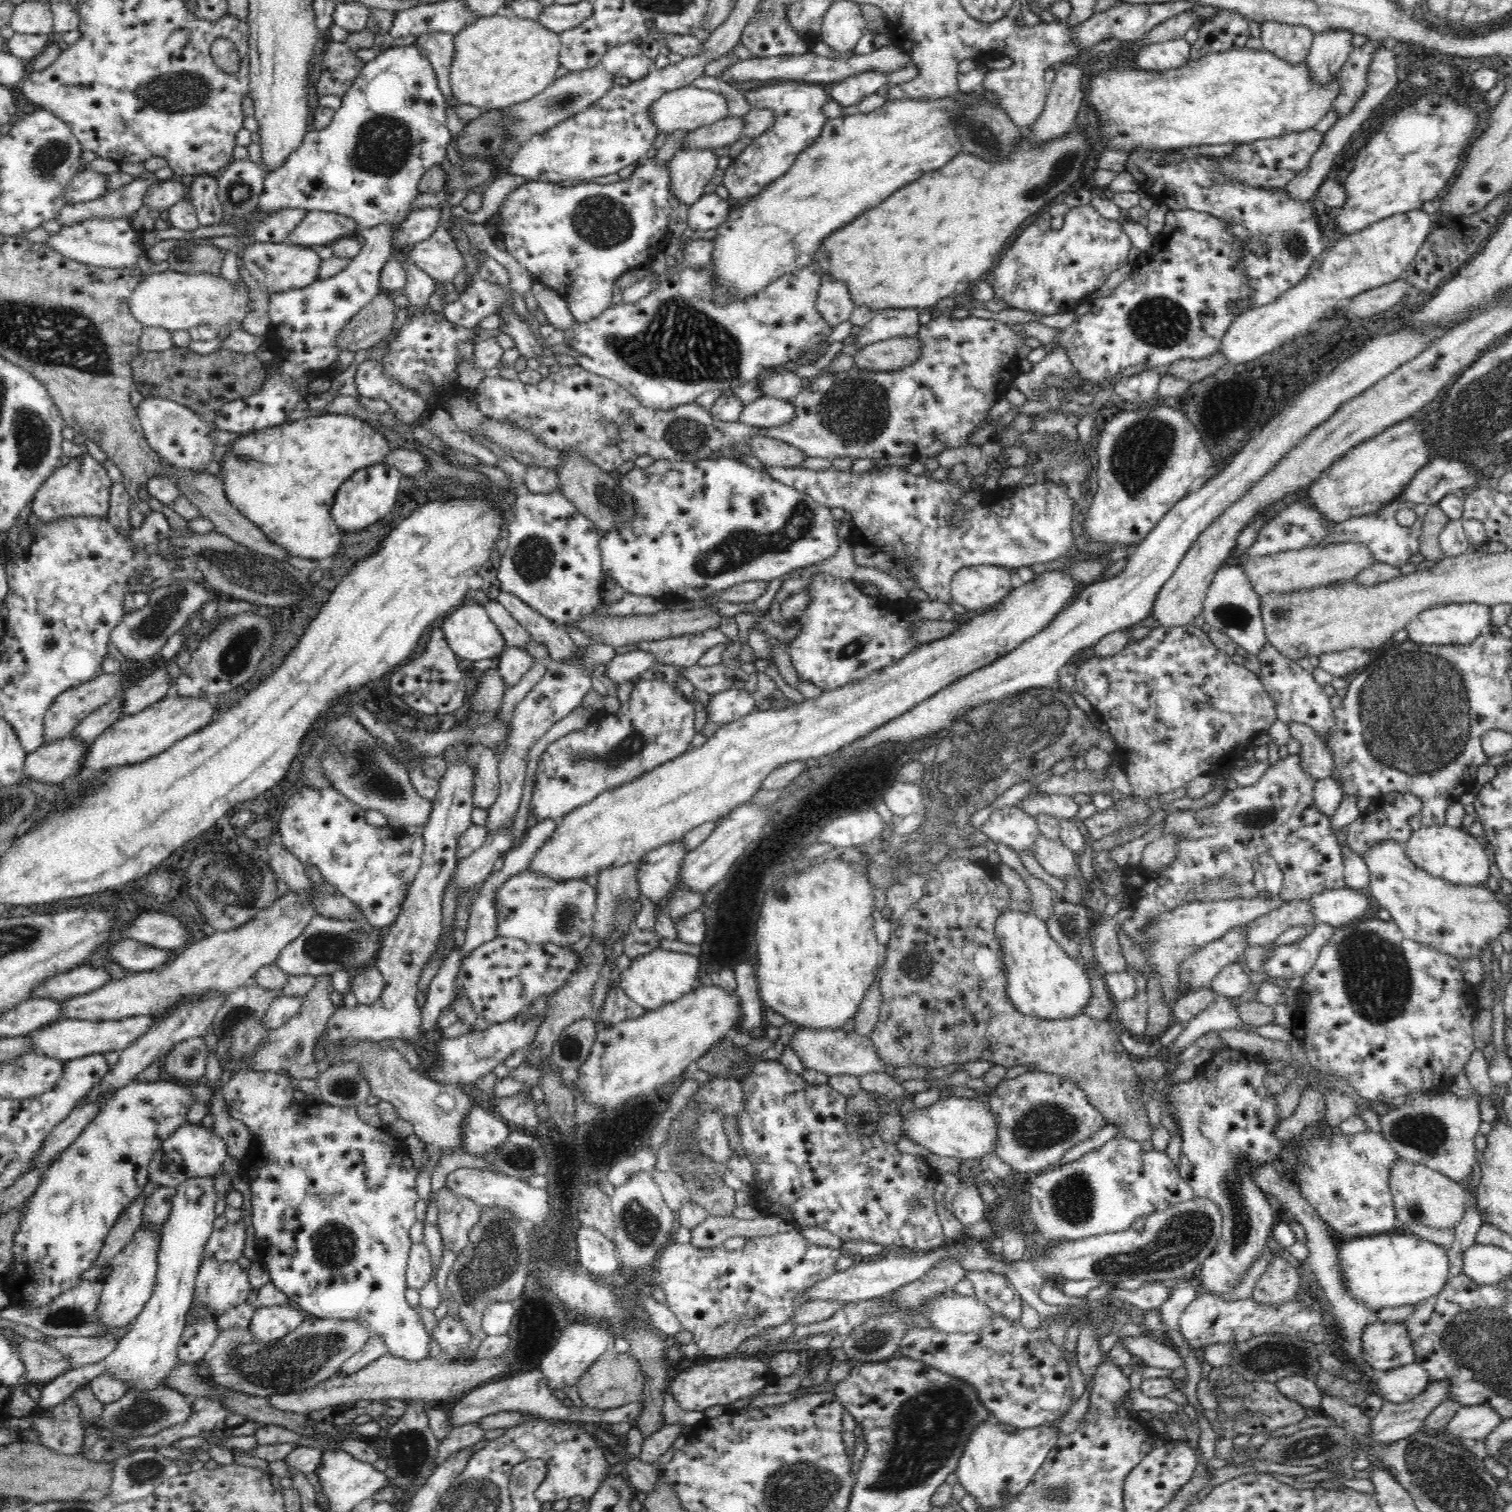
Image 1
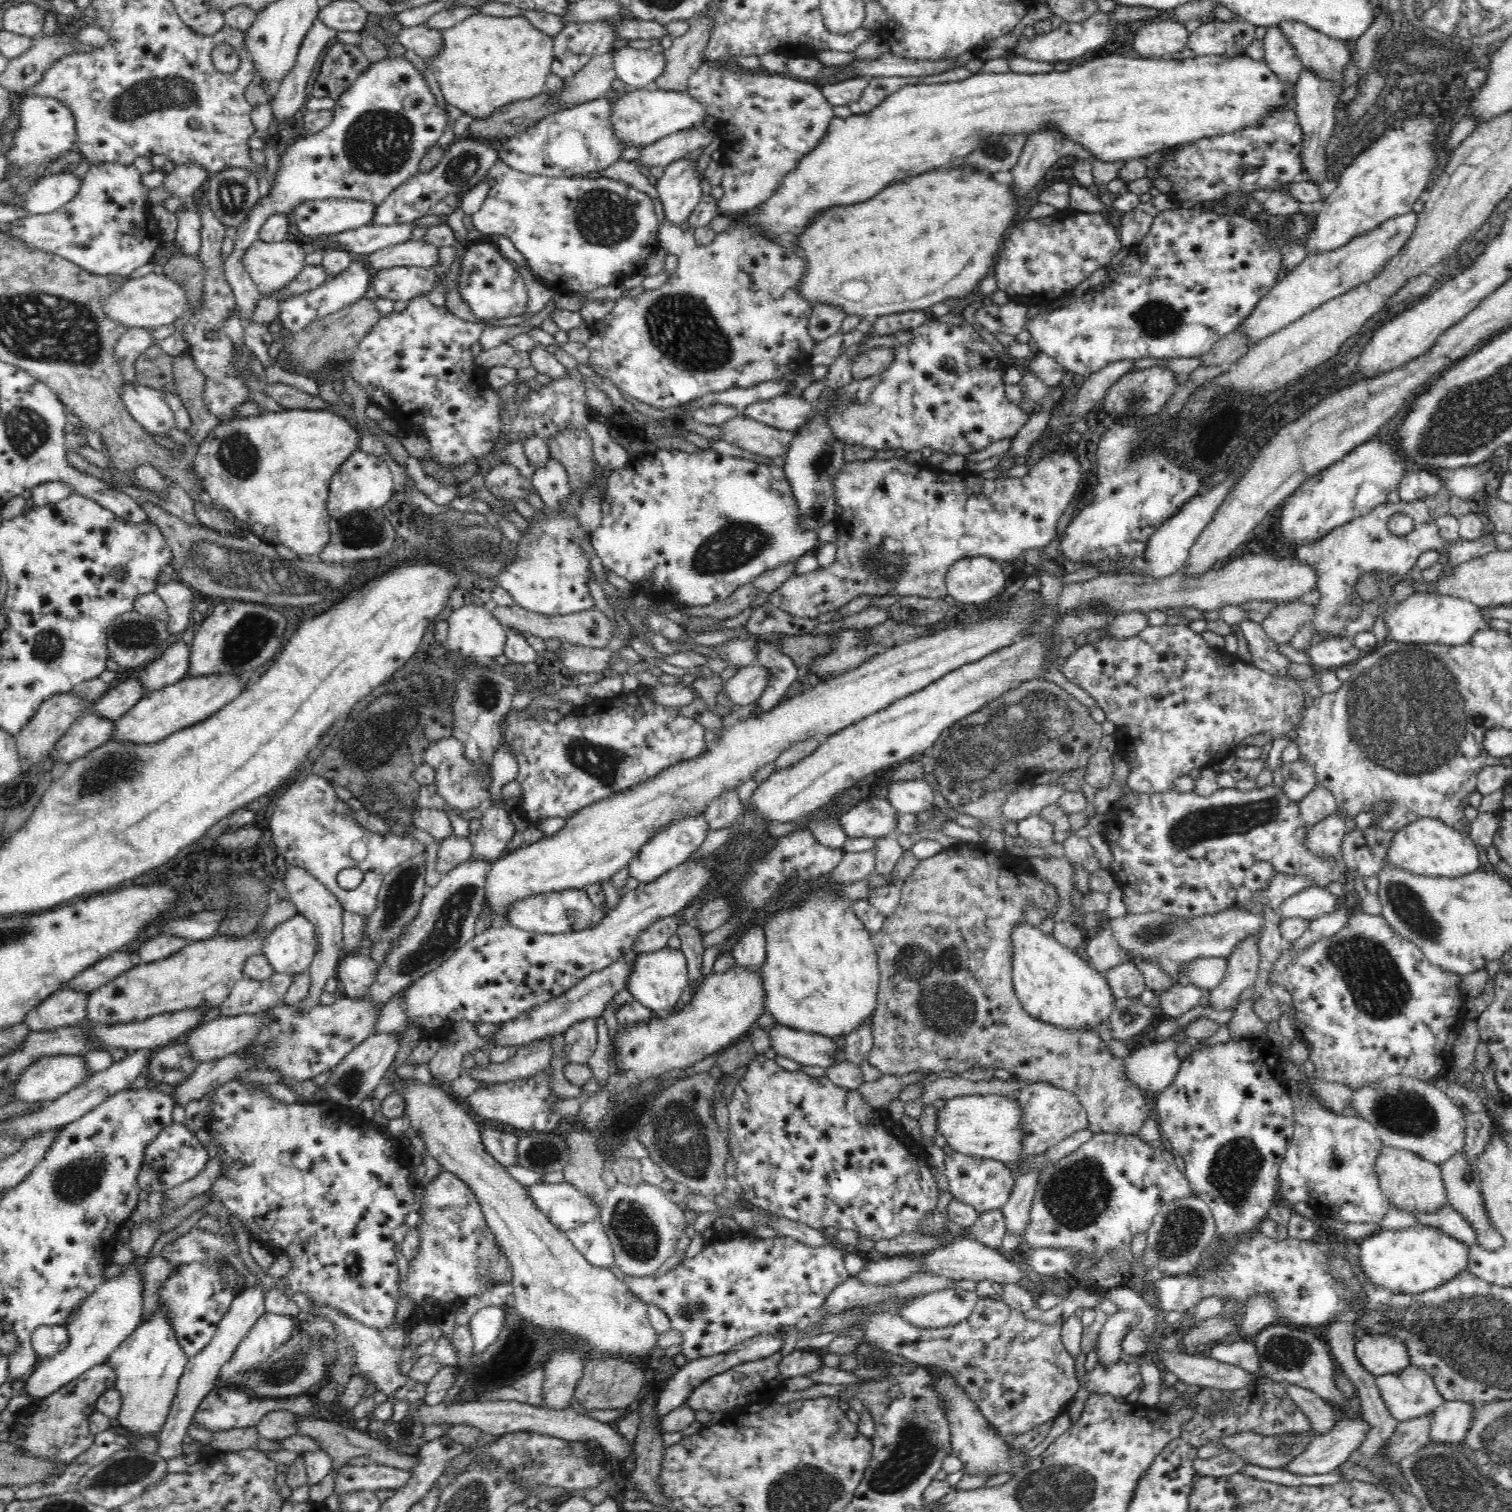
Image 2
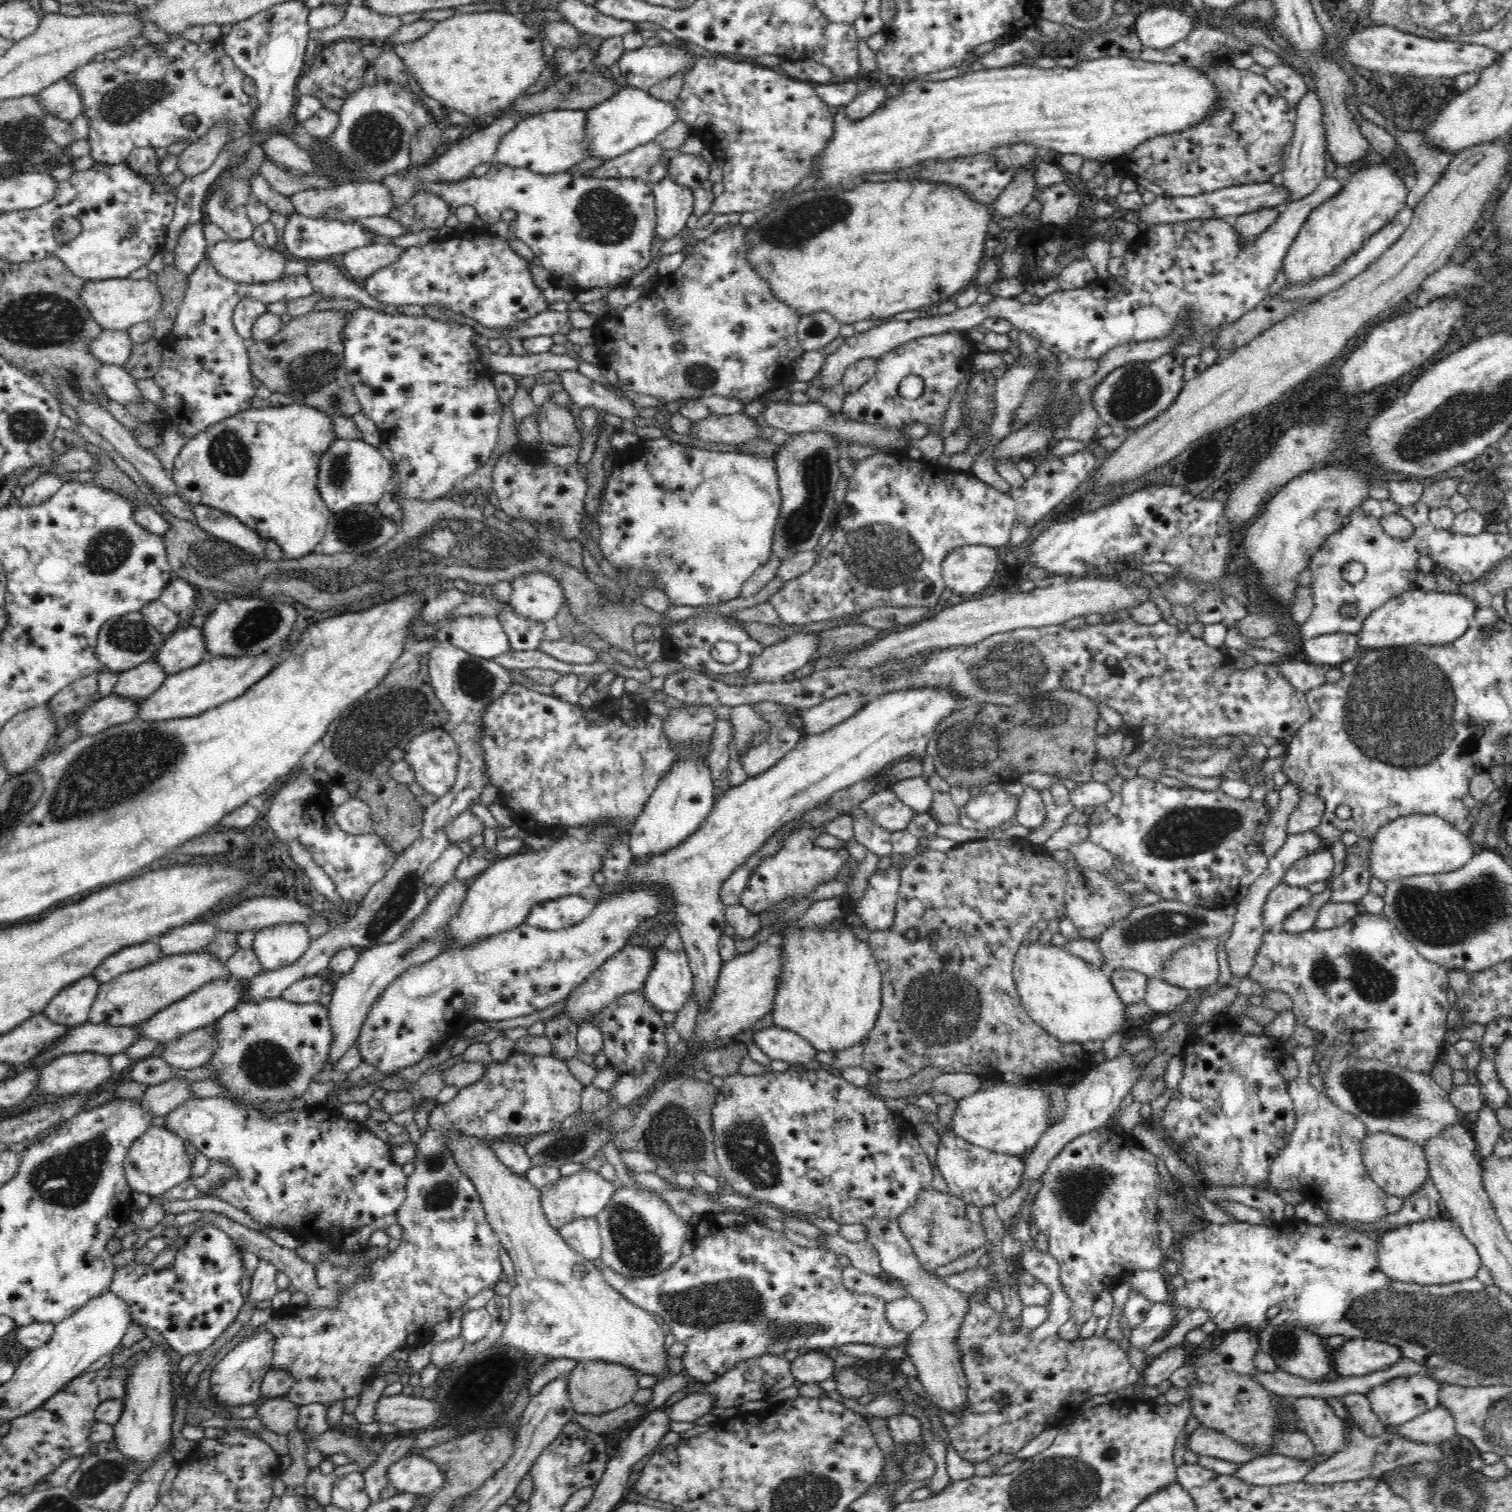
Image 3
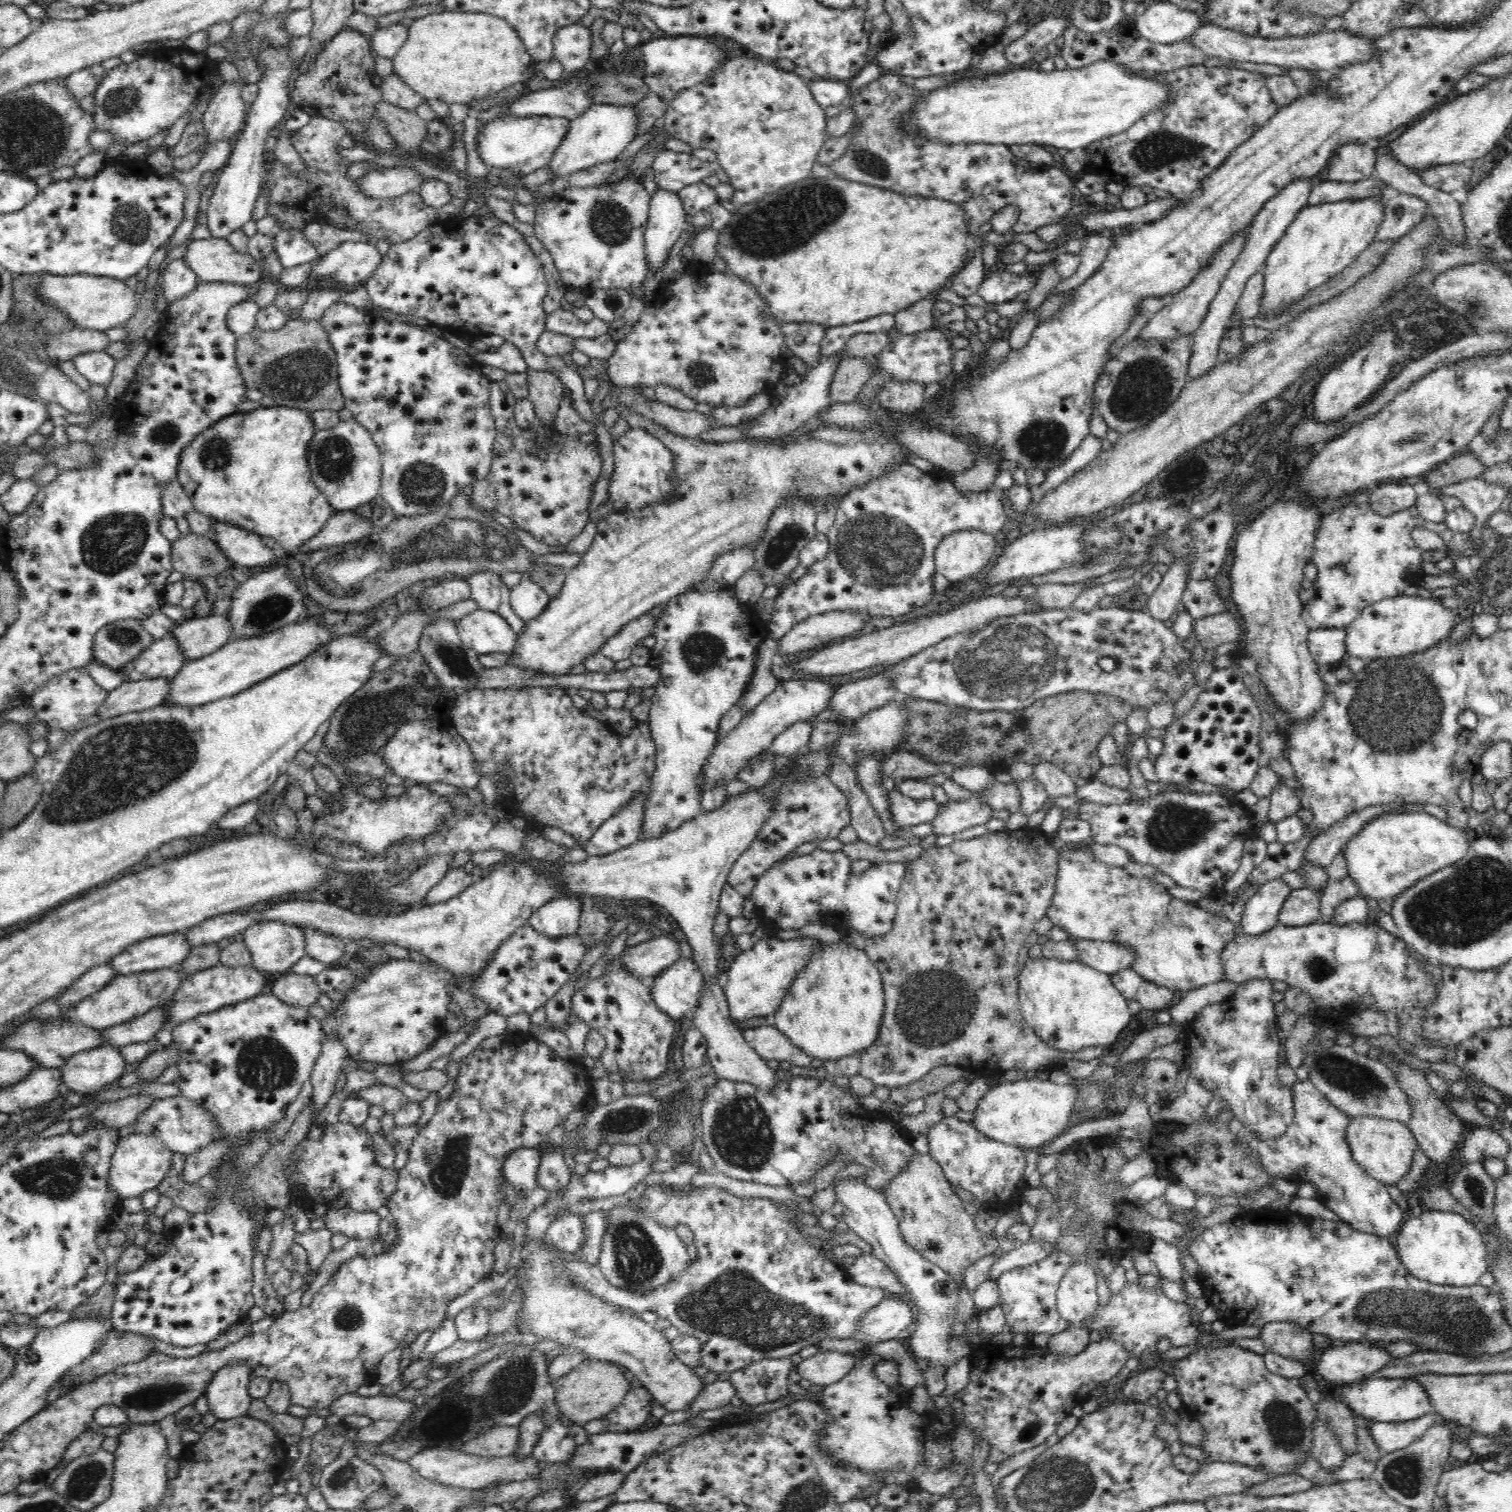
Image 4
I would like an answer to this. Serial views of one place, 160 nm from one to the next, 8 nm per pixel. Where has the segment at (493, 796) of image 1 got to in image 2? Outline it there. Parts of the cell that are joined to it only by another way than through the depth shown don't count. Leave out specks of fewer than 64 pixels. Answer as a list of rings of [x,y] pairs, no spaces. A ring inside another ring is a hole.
[[[452,736],[450,738],[442,738],[438,742],[432,742],[424,750],[421,760],[436,769],[434,784],[440,796],[450,807],[460,810],[472,810],[472,808],[478,808],[482,802],[492,800],[490,788],[493,777],[484,775],[484,770],[486,770],[484,763],[480,761],[472,763],[470,759],[464,757],[462,741]]]

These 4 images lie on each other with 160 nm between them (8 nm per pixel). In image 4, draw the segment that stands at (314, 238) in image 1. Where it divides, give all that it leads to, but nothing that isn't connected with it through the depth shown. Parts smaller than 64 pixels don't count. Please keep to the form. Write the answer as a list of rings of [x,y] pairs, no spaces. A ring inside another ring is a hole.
[[[406,165],[368,173],[358,179],[357,185],[370,198],[396,198],[419,188],[424,180],[419,172]]]

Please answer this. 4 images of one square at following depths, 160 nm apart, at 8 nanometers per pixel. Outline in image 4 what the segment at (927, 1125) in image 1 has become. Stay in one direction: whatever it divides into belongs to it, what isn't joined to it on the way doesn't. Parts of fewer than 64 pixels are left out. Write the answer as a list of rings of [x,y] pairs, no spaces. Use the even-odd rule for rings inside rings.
[[[1038,1078],[998,1082],[978,1101],[973,1111],[974,1117],[969,1122],[986,1139],[1014,1145],[1020,1149],[1037,1150],[1072,1126],[1071,1118],[1076,1103],[1076,1084],[1057,1084]]]

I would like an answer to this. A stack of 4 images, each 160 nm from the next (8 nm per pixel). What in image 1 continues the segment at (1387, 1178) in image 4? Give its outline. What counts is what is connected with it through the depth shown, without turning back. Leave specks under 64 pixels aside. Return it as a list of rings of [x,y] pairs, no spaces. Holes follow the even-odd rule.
[[[1396,1160],[1390,1170],[1390,1191],[1398,1223],[1401,1224],[1415,1222],[1430,1228],[1452,1231],[1466,1212],[1466,1191],[1462,1184],[1423,1164]]]

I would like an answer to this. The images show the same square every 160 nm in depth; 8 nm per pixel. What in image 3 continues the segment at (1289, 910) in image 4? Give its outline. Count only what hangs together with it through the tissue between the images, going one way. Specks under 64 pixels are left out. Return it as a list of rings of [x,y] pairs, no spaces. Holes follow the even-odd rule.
[[[1345,860],[1339,863],[1334,863],[1334,872],[1332,872],[1332,876],[1327,881],[1328,886],[1326,886],[1325,890],[1321,893],[1313,894],[1312,900],[1310,900],[1306,906],[1302,906],[1302,908],[1299,908],[1290,914],[1288,918],[1285,918],[1283,922],[1284,932],[1298,934],[1315,928],[1315,922],[1318,918],[1321,906],[1324,906],[1324,904],[1330,901],[1331,898],[1330,880],[1337,877],[1344,867]]]

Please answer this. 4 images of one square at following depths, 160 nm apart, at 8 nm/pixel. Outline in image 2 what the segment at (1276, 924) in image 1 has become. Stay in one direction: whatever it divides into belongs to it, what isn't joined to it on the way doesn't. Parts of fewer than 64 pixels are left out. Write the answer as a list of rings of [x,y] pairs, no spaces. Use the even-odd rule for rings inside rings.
[[[1225,909],[1204,916],[1194,916],[1190,920],[1161,912],[1127,913],[1122,917],[1110,919],[1110,925],[1120,949],[1124,951],[1125,960],[1148,957],[1156,961],[1162,967],[1162,971],[1176,982],[1181,964],[1190,963],[1198,957],[1228,958],[1240,942],[1258,934],[1260,928],[1266,926],[1266,920],[1264,913],[1252,914],[1246,910]]]

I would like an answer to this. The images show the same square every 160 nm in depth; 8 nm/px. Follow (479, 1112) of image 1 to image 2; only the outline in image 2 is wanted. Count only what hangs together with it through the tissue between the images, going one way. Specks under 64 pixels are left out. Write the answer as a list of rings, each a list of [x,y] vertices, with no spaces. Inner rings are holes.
[[[482,1122],[482,1124],[489,1126],[481,1128],[482,1143],[484,1143],[485,1151],[489,1152],[490,1156],[494,1157],[494,1160],[497,1160],[500,1164],[503,1164],[505,1167],[510,1165],[516,1165],[519,1138],[517,1138],[514,1134],[502,1132],[500,1127],[492,1126],[491,1124],[484,1122]]]

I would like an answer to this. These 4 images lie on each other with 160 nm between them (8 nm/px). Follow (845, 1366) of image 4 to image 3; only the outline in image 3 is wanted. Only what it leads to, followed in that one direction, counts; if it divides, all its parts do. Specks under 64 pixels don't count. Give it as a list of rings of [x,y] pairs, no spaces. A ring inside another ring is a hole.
[[[814,1350],[798,1355],[791,1362],[791,1373],[796,1380],[808,1384],[828,1380],[834,1372],[834,1359],[828,1357],[827,1351]]]

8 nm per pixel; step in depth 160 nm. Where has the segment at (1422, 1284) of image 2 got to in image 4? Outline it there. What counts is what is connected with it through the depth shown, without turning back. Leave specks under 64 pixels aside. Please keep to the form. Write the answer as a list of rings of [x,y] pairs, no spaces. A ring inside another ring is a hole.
[[[1421,1210],[1416,1217],[1406,1220],[1392,1237],[1395,1249],[1403,1266],[1416,1279],[1434,1285],[1469,1287],[1480,1283],[1481,1277],[1488,1271],[1487,1248],[1483,1235],[1466,1217],[1457,1212]]]

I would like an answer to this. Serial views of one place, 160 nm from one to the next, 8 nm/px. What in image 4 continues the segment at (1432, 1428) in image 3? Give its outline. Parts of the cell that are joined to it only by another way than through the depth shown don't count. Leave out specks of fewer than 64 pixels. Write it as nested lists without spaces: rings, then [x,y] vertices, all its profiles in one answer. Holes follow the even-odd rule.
[[[1430,1412],[1414,1420],[1404,1423],[1388,1423],[1372,1420],[1370,1435],[1382,1455],[1387,1455],[1394,1450],[1406,1448],[1414,1440],[1418,1440],[1430,1426],[1444,1422],[1445,1418],[1436,1412]]]

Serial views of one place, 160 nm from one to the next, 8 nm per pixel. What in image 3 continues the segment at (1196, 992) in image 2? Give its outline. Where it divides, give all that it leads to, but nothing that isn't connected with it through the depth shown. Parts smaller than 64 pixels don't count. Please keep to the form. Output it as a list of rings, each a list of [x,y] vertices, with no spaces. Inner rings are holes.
[[[1147,978],[1145,1001],[1150,1010],[1160,1013],[1176,1011],[1189,998],[1190,992],[1163,978]]]

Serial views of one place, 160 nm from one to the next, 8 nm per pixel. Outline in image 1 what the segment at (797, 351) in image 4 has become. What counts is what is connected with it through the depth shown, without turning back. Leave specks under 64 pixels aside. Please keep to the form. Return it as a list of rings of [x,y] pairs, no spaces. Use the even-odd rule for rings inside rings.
[[[828,266],[821,269],[823,273],[816,308],[826,323],[835,327],[840,322],[849,320],[856,305],[850,297],[846,282],[832,277],[828,273]]]

